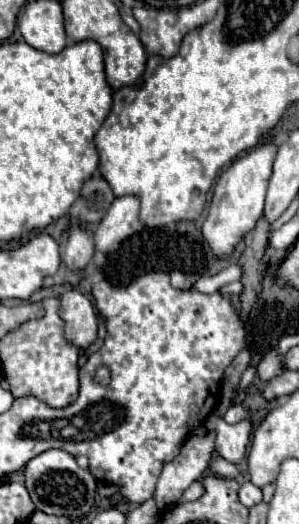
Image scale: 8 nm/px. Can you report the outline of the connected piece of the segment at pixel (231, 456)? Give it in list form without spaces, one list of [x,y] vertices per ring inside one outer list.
[[[215,416],[211,420],[213,422],[207,422],[207,428],[217,434],[217,438],[215,438],[217,454],[223,456],[225,460],[233,462],[233,464],[239,464],[245,458],[245,454],[247,454],[247,446],[251,442],[253,424],[249,420],[243,420],[239,424],[229,426],[219,416]]]

